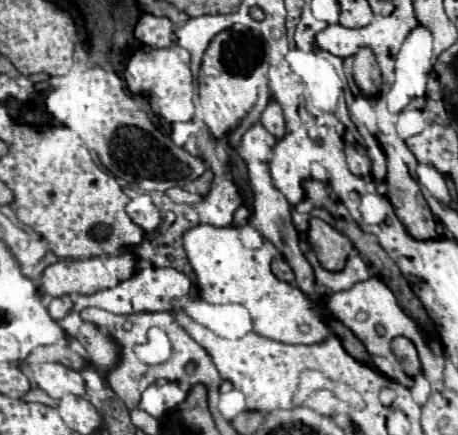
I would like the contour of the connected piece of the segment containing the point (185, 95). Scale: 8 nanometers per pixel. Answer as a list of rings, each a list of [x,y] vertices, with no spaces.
[[[177,44],[169,48],[149,48],[149,50],[137,50],[129,64],[127,64],[127,76],[129,76],[129,90],[133,94],[147,96],[149,106],[155,114],[163,116],[167,122],[183,122],[191,120],[193,116],[193,74],[189,68],[189,52]]]

